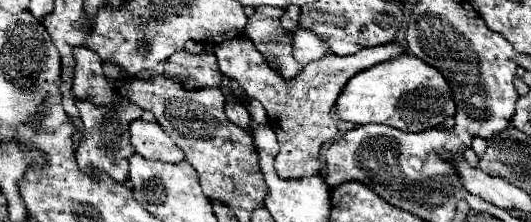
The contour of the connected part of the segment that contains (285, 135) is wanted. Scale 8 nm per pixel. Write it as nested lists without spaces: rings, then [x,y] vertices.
[[[236,37],[232,41],[218,45],[214,49],[216,59],[222,75],[236,79],[236,83],[244,89],[244,93],[250,99],[258,99],[264,105],[268,121],[276,131],[280,143],[280,153],[274,159],[276,175],[280,179],[320,175],[320,161],[318,161],[320,147],[338,135],[338,123],[332,119],[332,107],[338,95],[342,93],[342,87],[362,69],[368,69],[370,65],[402,55],[402,47],[396,43],[388,43],[382,47],[368,47],[350,57],[326,55],[318,61],[308,63],[306,69],[292,81],[284,81],[278,77],[278,73],[274,75],[274,71],[266,65],[264,57],[256,51],[254,43],[244,39],[246,37]]]

